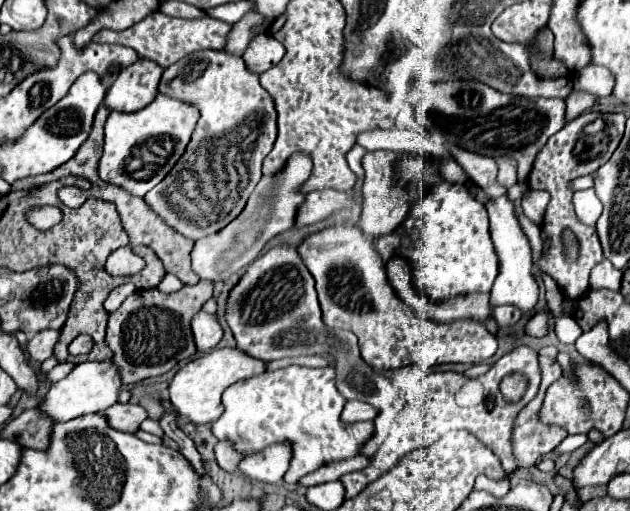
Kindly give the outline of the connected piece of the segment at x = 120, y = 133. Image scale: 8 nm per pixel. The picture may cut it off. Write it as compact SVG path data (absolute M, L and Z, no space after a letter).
M158 94L146 108L122 114L110 112L104 126L104 152L98 162L98 176L104 182L124 188L132 196L144 196L152 190L178 162L198 122L198 110L170 96Z

